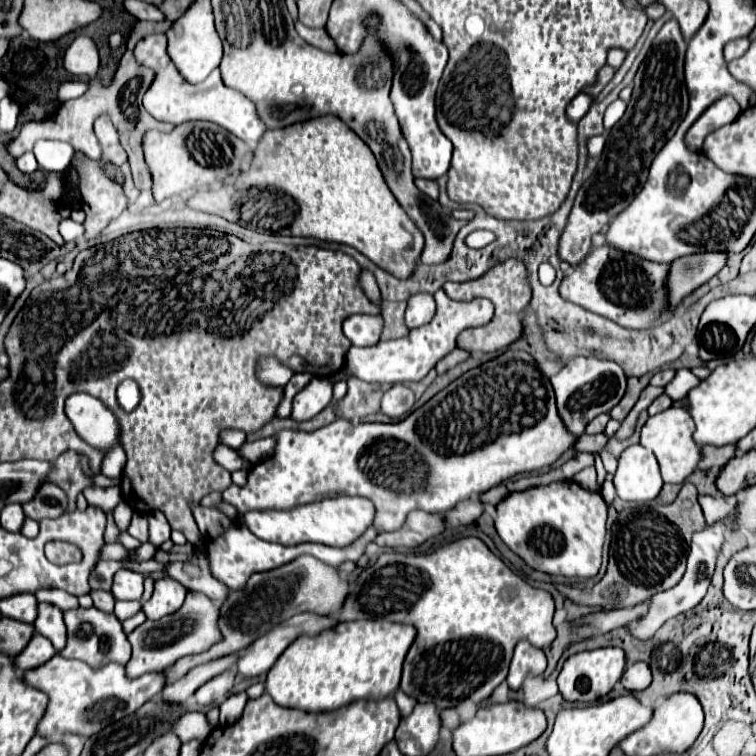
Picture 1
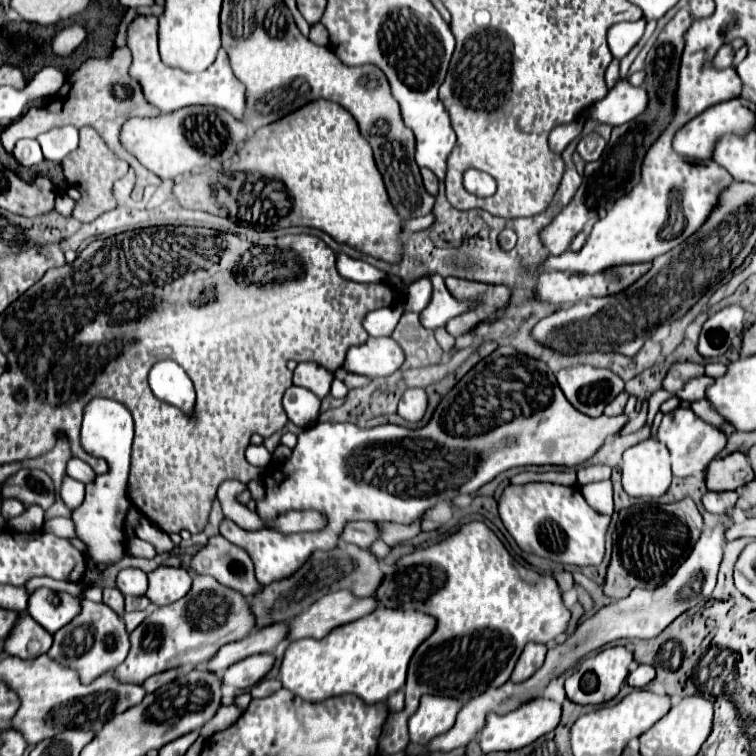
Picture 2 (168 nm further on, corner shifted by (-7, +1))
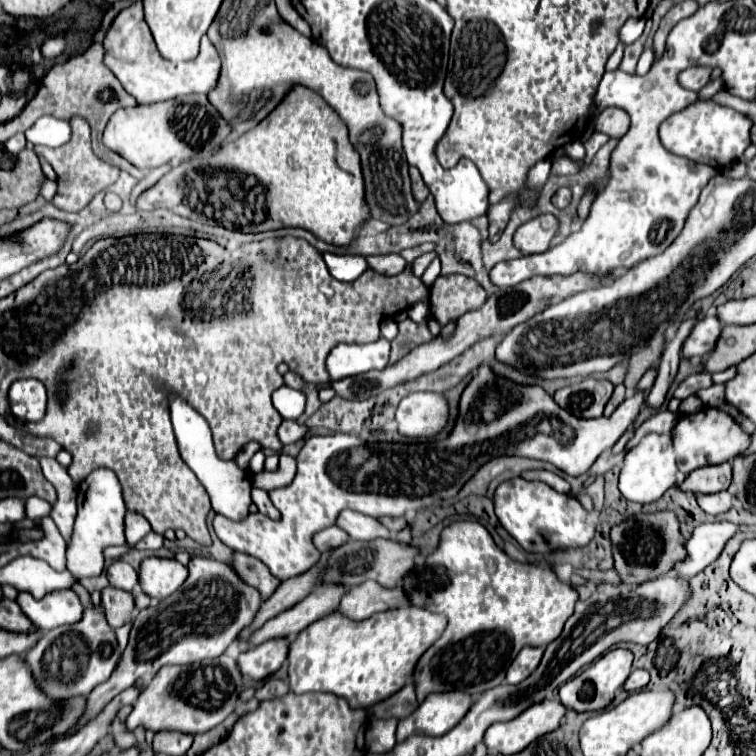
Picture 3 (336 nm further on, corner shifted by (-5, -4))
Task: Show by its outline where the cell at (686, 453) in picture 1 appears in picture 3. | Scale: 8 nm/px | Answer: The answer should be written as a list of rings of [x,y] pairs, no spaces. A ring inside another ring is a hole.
[[[704,407],[692,415],[680,415],[676,427],[672,429],[672,441],[676,451],[678,469],[688,475],[702,465],[720,465],[742,455],[750,445],[750,435],[726,413],[716,407]]]

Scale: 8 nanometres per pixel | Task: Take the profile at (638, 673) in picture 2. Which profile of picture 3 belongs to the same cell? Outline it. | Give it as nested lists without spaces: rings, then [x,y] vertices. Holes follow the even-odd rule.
[[[612,649],[606,655],[602,655],[600,659],[596,659],[586,671],[582,671],[580,675],[576,675],[568,683],[564,683],[560,687],[560,699],[562,699],[562,703],[566,707],[570,707],[570,709],[574,709],[578,713],[580,711],[600,711],[600,709],[608,707],[614,701],[614,695],[616,695],[618,687],[624,685],[626,691],[638,691],[638,689],[644,689],[648,685],[648,681],[650,681],[648,671],[636,669],[636,671],[630,673],[630,667],[632,667],[632,651],[628,651],[628,649]]]

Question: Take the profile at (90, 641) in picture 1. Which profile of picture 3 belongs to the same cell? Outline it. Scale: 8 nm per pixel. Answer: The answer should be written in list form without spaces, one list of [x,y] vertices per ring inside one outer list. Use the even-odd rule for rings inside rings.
[[[100,607],[84,609],[84,615],[78,623],[56,627],[54,631],[46,631],[40,641],[26,653],[24,661],[28,663],[34,681],[46,695],[52,699],[70,699],[74,695],[88,695],[96,685],[104,683],[120,657],[120,649],[116,643],[116,635],[112,627],[106,623],[104,611]]]

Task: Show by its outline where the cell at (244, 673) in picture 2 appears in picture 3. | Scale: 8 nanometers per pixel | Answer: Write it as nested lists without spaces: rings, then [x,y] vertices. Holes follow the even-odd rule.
[[[274,639],[270,643],[262,643],[262,647],[254,647],[240,653],[238,665],[242,675],[260,681],[276,673],[288,655],[288,645],[290,639]]]

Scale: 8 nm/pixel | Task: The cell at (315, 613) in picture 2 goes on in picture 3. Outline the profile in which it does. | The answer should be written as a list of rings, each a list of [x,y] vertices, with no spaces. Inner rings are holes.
[[[366,581],[358,587],[352,587],[342,597],[338,611],[350,619],[366,619],[372,613],[396,609],[402,607],[404,603],[408,603],[408,599],[400,587],[386,589],[386,587],[378,587],[378,583],[374,581]]]

